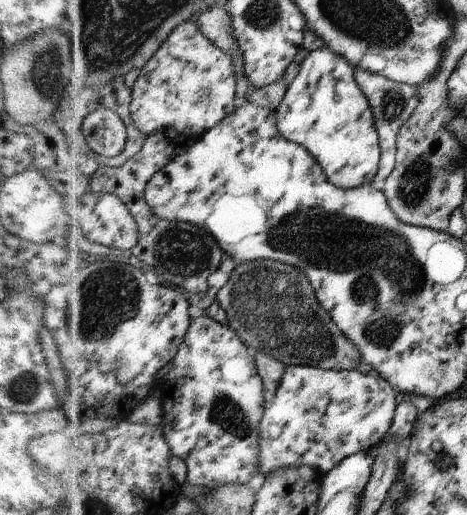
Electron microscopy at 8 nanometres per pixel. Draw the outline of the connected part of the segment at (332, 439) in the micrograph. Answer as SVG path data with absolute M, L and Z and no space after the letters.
M289 366L287 372L283 378L280 389L277 390L276 395L273 395L272 399L268 400L265 419L261 425L261 456L263 459L263 470L261 475L258 476L256 485L261 485L267 479L267 477L284 466L295 466L308 464L315 467L319 473L326 474L333 469L334 466L338 466L343 460L349 458L351 455L358 452L368 452L373 450L375 445L381 442L382 437L389 431L390 426L393 425L393 417L396 413L397 403L395 397L398 395L395 389L385 379L382 379L375 373L361 373L356 369L353 370L325 370L324 368L314 366Z

